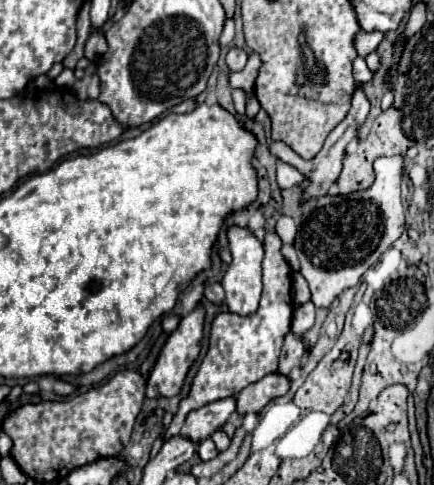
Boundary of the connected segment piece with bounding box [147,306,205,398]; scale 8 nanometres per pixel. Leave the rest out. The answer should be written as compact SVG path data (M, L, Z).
M197 306L189 316L183 316L179 328L167 338L163 350L161 350L161 356L157 358L157 364L147 380L147 398L157 398L157 396L175 396L179 394L183 382L185 382L185 376L187 376L187 370L189 366L195 362L195 358L199 356L199 342L203 338L203 320L205 320L205 310L201 306Z

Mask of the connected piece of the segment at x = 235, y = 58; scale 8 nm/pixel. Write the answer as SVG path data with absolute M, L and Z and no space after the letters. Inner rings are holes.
M231 48L231 50L227 52L225 62L227 62L229 72L239 72L239 70L243 70L245 64L247 64L247 54L245 54L241 48Z

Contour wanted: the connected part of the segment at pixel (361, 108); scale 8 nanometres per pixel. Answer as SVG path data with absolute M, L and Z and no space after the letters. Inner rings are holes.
M359 88L359 90L355 90L355 94L353 94L353 106L351 106L349 114L347 114L345 120L343 120L343 122L341 122L341 124L327 136L327 140L325 140L321 152L319 152L313 160L303 160L299 154L295 154L295 152L293 152L287 144L283 144L283 142L271 142L271 146L269 146L271 154L277 156L277 158L281 158L283 162L291 164L291 166L297 168L299 172L303 172L303 176L309 180L309 186L303 190L301 202L307 202L307 200L311 200L311 198L319 198L319 196L325 196L325 194L327 194L329 186L337 180L337 176L339 176L339 172L341 172L343 156L345 156L345 148L347 148L347 144L357 136L357 128L359 128L359 124L365 122L367 114L369 114L369 100L365 98L363 90Z

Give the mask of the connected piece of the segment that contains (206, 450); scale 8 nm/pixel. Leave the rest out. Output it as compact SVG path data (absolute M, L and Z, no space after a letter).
M207 438L207 440L203 440L203 442L197 446L197 454L199 454L201 460L211 460L211 458L215 458L219 452L217 452L213 440Z

